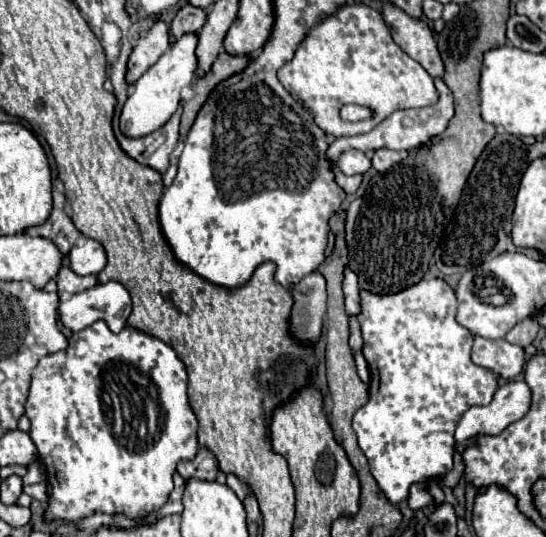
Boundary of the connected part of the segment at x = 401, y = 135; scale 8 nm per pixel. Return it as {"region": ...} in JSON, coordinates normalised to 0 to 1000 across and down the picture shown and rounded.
{"region":[[[797,145],[797,160],[804,168],[804,186],[793,197],[778,197],[778,201],[745,201],[745,205],[727,205],[720,209],[709,223],[701,223],[694,235],[687,235],[679,246],[672,250],[658,250],[647,257],[614,257],[603,264],[603,276],[595,283],[603,302],[614,302],[621,294],[625,283],[632,283],[636,276],[654,276],[654,279],[694,279],[694,276],[716,276],[716,279],[756,279],[767,276],[775,268],[782,268],[789,257],[804,253],[815,246],[822,223],[832,214],[832,182],[826,168],[819,164],[819,156],[808,145]]]}

